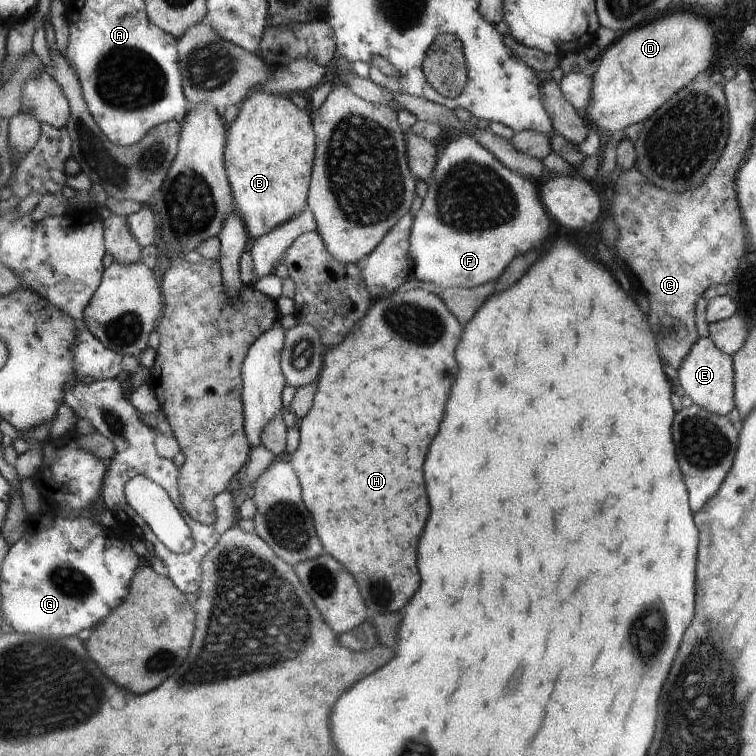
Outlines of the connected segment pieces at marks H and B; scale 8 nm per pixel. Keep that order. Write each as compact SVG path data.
M423 288L409 289L404 293L394 293L376 300L369 312L357 321L357 324L348 332L347 338L337 346L328 348L324 353L324 365L318 378L318 389L313 406L307 416L298 421L297 428L300 433L299 445L295 452L288 457L297 474L301 474L301 486L305 486L305 504L313 510L313 518L317 520L317 532L321 534L321 542L325 542L325 550L333 554L341 564L353 570L364 596L370 613L387 614L401 612L417 594L421 586L421 574L417 568L417 548L421 534L425 532L431 508L425 490L423 478L423 464L429 452L429 444L439 432L439 424L445 416L445 404L449 400L451 386L457 380L457 340L461 334L461 324L456 314L449 310L448 304L437 293L428 292Z
M255 89L239 108L237 118L228 125L226 169L236 208L250 236L259 238L308 207L317 150L315 128L311 112L295 106L285 95Z

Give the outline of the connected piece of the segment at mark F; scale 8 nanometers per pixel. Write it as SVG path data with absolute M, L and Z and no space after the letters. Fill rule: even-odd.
M461 133L456 140L451 141L446 146L435 165L432 180L427 182L427 185L428 190L422 200L420 209L416 212L412 226L410 236L410 262L412 263L416 278L419 281L434 283L437 289L452 289L455 287L468 289L479 284L485 284L485 282L491 282L491 280L495 280L495 278L503 272L503 268L505 268L517 254L523 254L525 250L529 250L529 246L531 246L531 248L535 248L537 244L541 246L541 240L547 236L547 226L549 226L549 222L540 203L535 181L530 181L516 171L509 170L508 167L502 164L490 151L485 150L485 147L482 147L476 139L465 133Z

